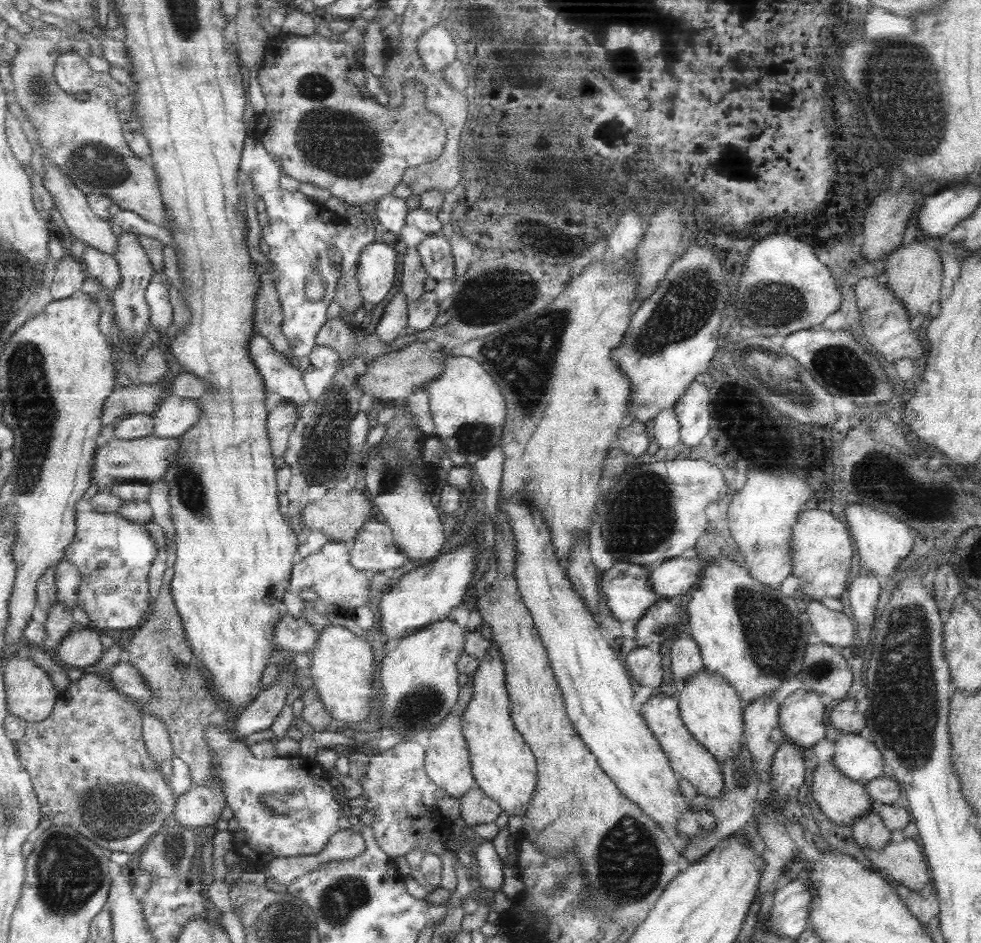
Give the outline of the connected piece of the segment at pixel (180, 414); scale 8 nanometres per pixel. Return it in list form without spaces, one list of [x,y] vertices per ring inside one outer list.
[[[168,395],[154,414],[158,437],[179,438],[202,422],[201,404],[196,399]]]

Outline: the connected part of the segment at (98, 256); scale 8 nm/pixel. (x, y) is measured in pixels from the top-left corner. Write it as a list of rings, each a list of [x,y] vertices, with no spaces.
[[[88,245],[81,258],[88,274],[98,280],[103,289],[113,290],[122,286],[122,270],[115,255],[106,254],[100,249]]]

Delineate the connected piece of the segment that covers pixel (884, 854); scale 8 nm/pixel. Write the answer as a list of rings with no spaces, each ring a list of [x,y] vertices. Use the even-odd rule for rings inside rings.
[[[914,840],[891,841],[883,850],[864,848],[862,852],[870,861],[870,868],[890,876],[910,891],[920,893],[927,885],[932,885],[929,864],[920,845]]]

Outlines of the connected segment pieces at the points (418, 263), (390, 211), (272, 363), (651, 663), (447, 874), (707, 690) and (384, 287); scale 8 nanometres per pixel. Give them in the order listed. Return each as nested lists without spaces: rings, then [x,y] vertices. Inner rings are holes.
[[[411,246],[406,252],[404,268],[402,268],[402,292],[408,296],[411,303],[425,297],[428,278],[431,277],[426,271],[419,248]]]
[[[390,193],[383,196],[375,206],[380,224],[386,230],[400,235],[407,225],[408,215],[411,213],[408,202]]]
[[[258,334],[250,343],[250,356],[258,365],[260,372],[265,376],[267,392],[278,393],[278,401],[294,401],[302,408],[313,398],[307,389],[305,372],[292,364],[292,357],[274,348],[274,344]]]
[[[636,647],[627,655],[626,670],[629,675],[640,683],[640,686],[658,688],[663,679],[661,655],[650,648]]]
[[[406,738],[401,743],[398,743],[394,748],[378,752],[376,756],[371,758],[371,766],[368,770],[368,775],[360,781],[360,784],[365,790],[363,796],[367,800],[366,812],[372,812],[374,815],[374,823],[371,828],[375,831],[378,842],[382,848],[392,858],[398,856],[407,856],[415,848],[421,848],[424,852],[432,852],[441,857],[443,861],[442,873],[442,887],[452,893],[458,890],[458,862],[460,863],[460,841],[456,840],[454,832],[452,831],[452,824],[450,820],[441,814],[437,809],[438,804],[442,798],[448,798],[448,793],[445,789],[438,787],[428,774],[426,774],[426,750],[427,744],[421,739]]]
[[[704,668],[691,674],[680,690],[678,701],[679,713],[684,726],[710,755],[714,756],[720,766],[726,760],[734,760],[743,744],[743,708],[742,699],[736,689],[731,687],[720,675],[715,675]]]
[[[374,241],[361,256],[360,280],[365,302],[380,304],[388,298],[398,280],[398,250],[391,244]]]

